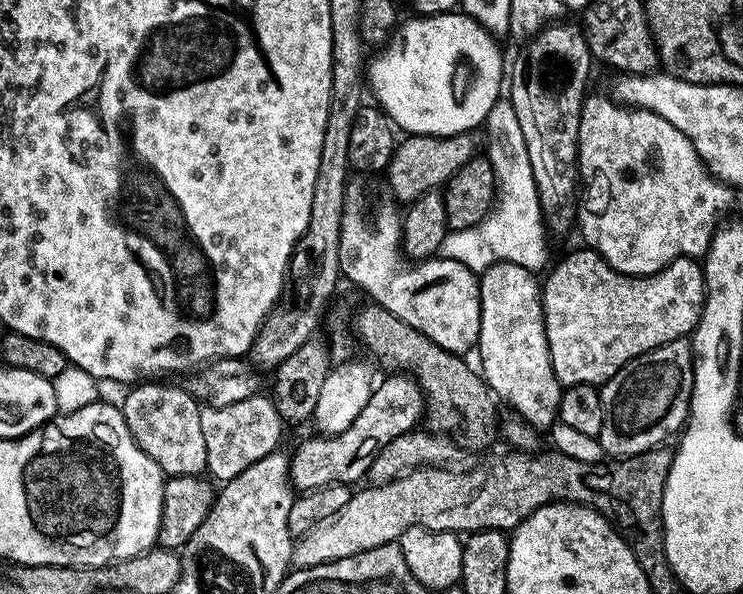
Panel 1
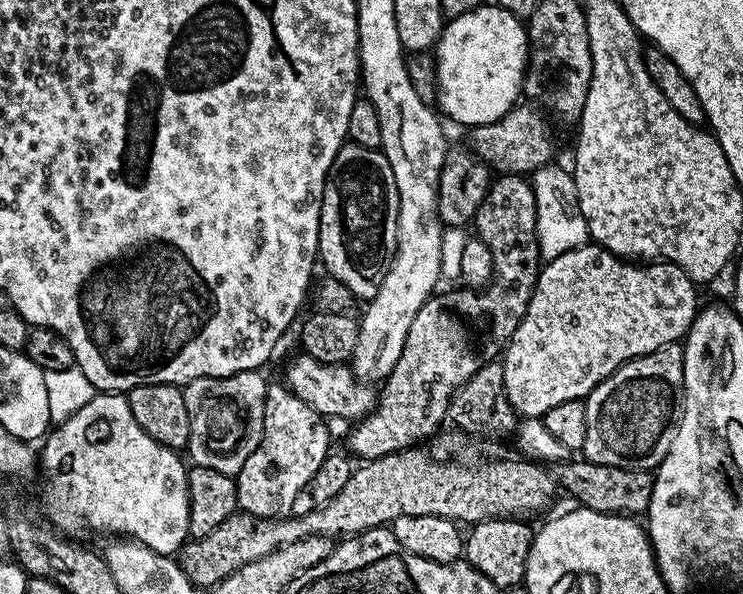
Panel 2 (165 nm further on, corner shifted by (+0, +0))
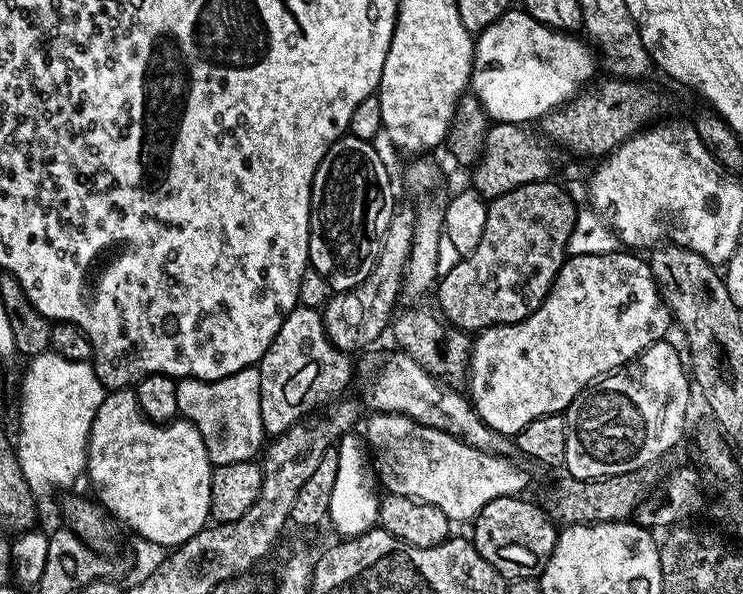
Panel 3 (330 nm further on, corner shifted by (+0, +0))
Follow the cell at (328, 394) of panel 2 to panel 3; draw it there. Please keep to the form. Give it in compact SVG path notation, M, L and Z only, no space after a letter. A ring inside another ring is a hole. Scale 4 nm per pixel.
M392 350L389 356L381 358L380 364L376 360L364 360L361 364L359 361L358 384L359 380L361 396L359 396L359 399L362 401L363 407L365 409L372 408L368 410L371 410L373 413L397 412L400 416L410 418L422 426L430 426L434 430L442 430L446 434L458 438L466 446L474 446L476 450L482 450L483 452L508 454L504 452L509 451L511 453L513 451L513 441L498 430L486 426L486 422L482 422L482 418L476 412L471 399L463 391L460 391L461 393L455 392L452 389L455 387L451 383L430 375L425 368L418 366L418 362L414 362L414 358L410 358L402 350Z

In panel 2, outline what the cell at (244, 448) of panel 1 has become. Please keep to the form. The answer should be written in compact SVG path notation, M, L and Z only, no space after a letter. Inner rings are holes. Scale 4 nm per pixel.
M257 370L229 376L207 376L183 385L190 422L186 452L192 455L193 465L218 470L230 477L235 477L242 470L246 458L254 454L264 433L269 385L269 381L264 380L264 374Z

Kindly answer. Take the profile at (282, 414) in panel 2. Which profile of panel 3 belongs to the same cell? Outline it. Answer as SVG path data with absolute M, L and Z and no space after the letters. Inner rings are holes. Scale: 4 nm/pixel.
M297 307L290 315L284 317L282 326L270 342L266 354L258 365L260 370L260 405L262 406L262 426L269 437L282 435L286 429L301 423L319 404L327 405L335 401L338 394L348 383L354 380L354 360L347 352L340 351L330 342L324 329L321 309Z

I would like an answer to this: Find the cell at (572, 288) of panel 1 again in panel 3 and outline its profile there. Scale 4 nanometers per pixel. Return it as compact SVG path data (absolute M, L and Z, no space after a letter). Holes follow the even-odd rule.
M617 250L604 254L582 254L575 258L565 259L560 272L556 275L556 281L552 284L552 289L548 291L543 308L539 308L534 314L527 316L525 320L519 320L517 324L497 324L495 328L485 328L473 339L472 357L468 360L466 377L467 395L476 408L476 412L482 418L482 422L486 422L486 426L498 430L506 437L515 437L516 433L526 426L530 426L530 422L534 422L534 418L554 416L573 407L581 393L591 388L597 380L607 376L609 372L623 368L639 352L645 352L652 344L665 339L668 328L673 324L672 315L668 311L667 305L664 304L664 300L660 296L659 286L656 285L652 276L649 261L643 255L633 254L628 250Z

